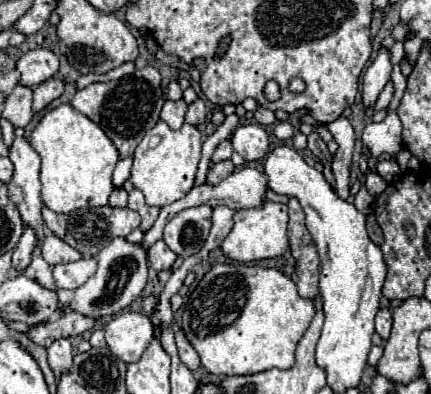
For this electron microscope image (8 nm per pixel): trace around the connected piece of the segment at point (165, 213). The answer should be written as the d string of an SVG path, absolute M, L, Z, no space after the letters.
M241 166L241 168L239 168L239 170L235 170L231 176L227 176L221 184L217 184L217 186L209 186L209 184L195 186L195 188L193 188L185 198L181 198L181 200L177 200L177 202L173 202L173 204L165 206L165 208L161 208L159 218L155 220L153 228L145 232L145 236L143 236L143 240L141 240L141 244L139 244L139 246L147 250L151 244L155 244L157 240L161 240L161 238L163 238L163 226L165 226L165 224L167 224L167 222L169 222L177 212L181 212L181 210L185 210L185 208L201 206L201 204L215 206L215 204L219 204L219 202L229 202L229 208L233 208L233 210L259 208L259 206L263 206L263 202L265 202L265 192L267 192L267 176L265 176L263 172L259 172L257 168L253 168L253 166Z

